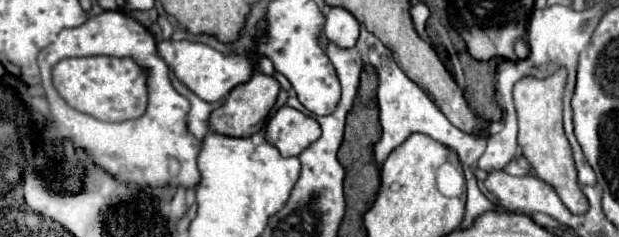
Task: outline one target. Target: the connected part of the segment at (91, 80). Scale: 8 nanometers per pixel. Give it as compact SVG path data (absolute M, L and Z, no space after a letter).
M65 58L53 66L53 84L71 108L103 122L135 120L149 104L147 70L133 58Z

